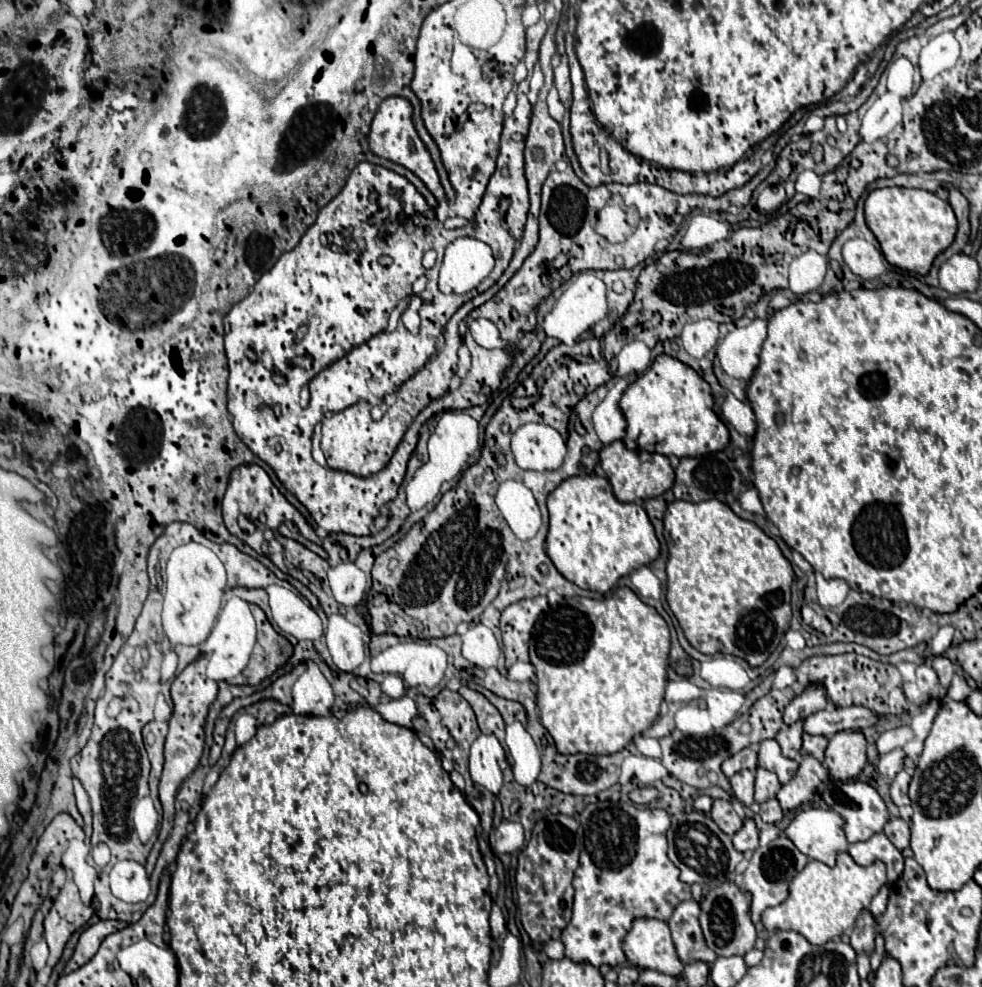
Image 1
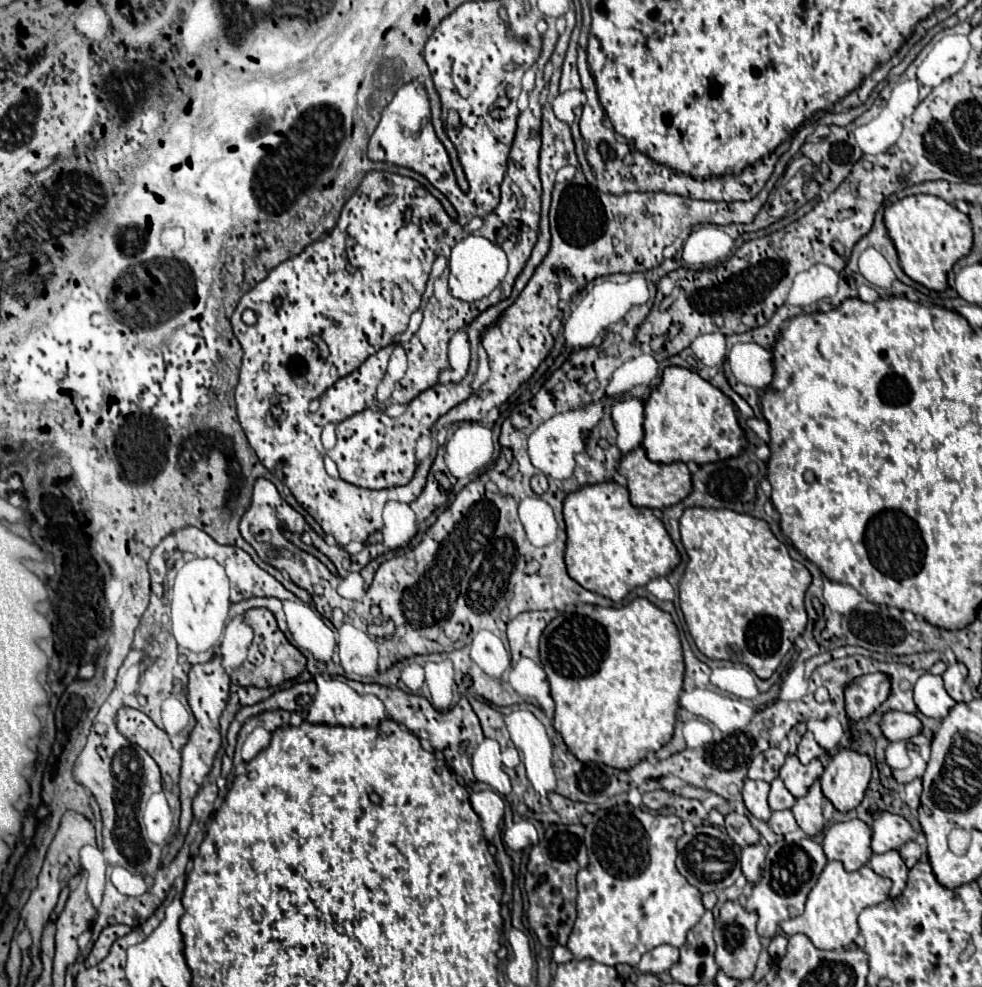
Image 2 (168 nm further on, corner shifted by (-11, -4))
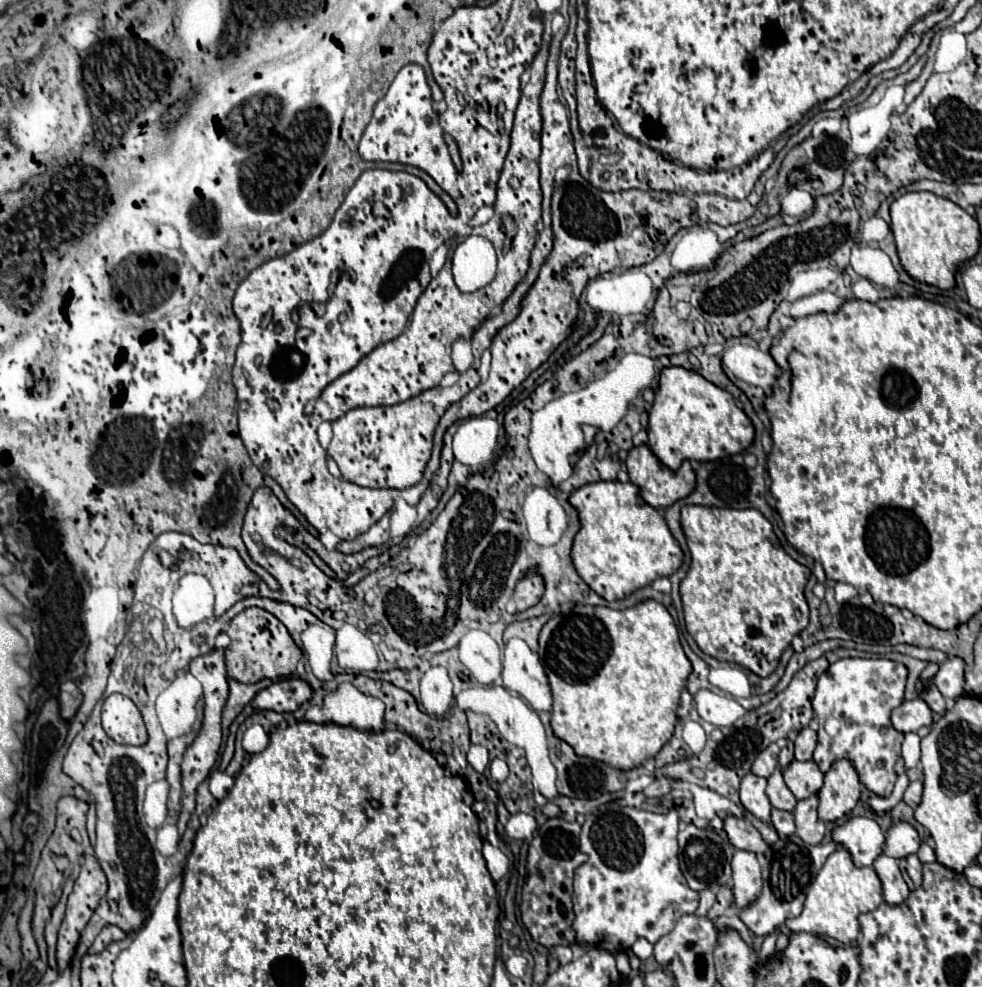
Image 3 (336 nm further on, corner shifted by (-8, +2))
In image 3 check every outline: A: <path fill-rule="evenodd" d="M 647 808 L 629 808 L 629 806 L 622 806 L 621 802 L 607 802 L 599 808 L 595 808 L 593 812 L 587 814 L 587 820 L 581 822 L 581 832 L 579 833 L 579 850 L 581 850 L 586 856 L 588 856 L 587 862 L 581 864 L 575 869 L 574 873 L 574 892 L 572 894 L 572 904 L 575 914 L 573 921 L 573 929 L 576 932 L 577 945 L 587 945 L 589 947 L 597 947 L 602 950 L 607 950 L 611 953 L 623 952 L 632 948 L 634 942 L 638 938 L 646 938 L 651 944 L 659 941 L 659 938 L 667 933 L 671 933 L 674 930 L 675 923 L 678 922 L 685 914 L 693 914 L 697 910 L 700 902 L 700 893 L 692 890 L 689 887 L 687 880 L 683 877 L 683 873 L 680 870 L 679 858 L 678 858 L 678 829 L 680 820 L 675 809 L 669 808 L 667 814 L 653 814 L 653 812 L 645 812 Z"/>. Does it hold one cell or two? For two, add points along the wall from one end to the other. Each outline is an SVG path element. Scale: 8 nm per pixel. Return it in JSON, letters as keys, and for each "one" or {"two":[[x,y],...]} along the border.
{"A":"one"}

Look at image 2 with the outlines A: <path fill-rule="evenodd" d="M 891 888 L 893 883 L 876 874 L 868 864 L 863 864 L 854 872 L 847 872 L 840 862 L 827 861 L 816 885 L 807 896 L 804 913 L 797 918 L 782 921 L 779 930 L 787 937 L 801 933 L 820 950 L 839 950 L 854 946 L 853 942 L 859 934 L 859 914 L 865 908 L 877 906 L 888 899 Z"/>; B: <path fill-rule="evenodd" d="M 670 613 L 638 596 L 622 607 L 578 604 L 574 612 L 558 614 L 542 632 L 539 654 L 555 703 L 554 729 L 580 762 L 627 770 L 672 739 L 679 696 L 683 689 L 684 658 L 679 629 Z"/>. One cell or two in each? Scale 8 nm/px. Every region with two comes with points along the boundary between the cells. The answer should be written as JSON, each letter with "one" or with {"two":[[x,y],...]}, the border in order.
{"A":"one","B":"one"}

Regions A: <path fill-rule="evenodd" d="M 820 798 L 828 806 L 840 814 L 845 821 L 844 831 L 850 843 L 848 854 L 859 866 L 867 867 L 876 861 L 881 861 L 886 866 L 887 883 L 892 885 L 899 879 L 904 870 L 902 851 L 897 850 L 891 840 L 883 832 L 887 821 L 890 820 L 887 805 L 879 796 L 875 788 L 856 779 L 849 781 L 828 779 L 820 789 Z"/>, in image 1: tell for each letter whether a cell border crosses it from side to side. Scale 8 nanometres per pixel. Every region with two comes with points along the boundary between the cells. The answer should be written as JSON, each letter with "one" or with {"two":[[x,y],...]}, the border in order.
{"A":{"two":[[882,831],[878,831],[867,839],[850,843]]}}

